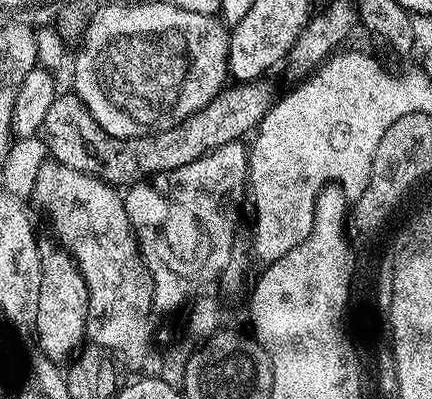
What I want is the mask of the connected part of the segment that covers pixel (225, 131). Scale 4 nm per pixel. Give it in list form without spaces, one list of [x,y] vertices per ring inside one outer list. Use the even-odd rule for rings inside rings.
[[[259,78],[229,83],[217,92],[211,102],[202,106],[194,114],[190,114],[181,124],[175,124],[160,132],[149,132],[142,136],[111,136],[90,114],[90,110],[80,101],[79,96],[75,94],[57,95],[52,101],[50,110],[46,110],[42,136],[48,139],[48,148],[56,155],[53,157],[59,163],[66,164],[79,172],[97,176],[100,180],[105,180],[113,186],[131,186],[162,171],[176,170],[188,162],[195,162],[216,147],[239,141],[247,132],[248,135],[255,133],[260,123],[264,121],[264,115],[268,113],[274,103],[272,88],[266,81],[267,79]]]

